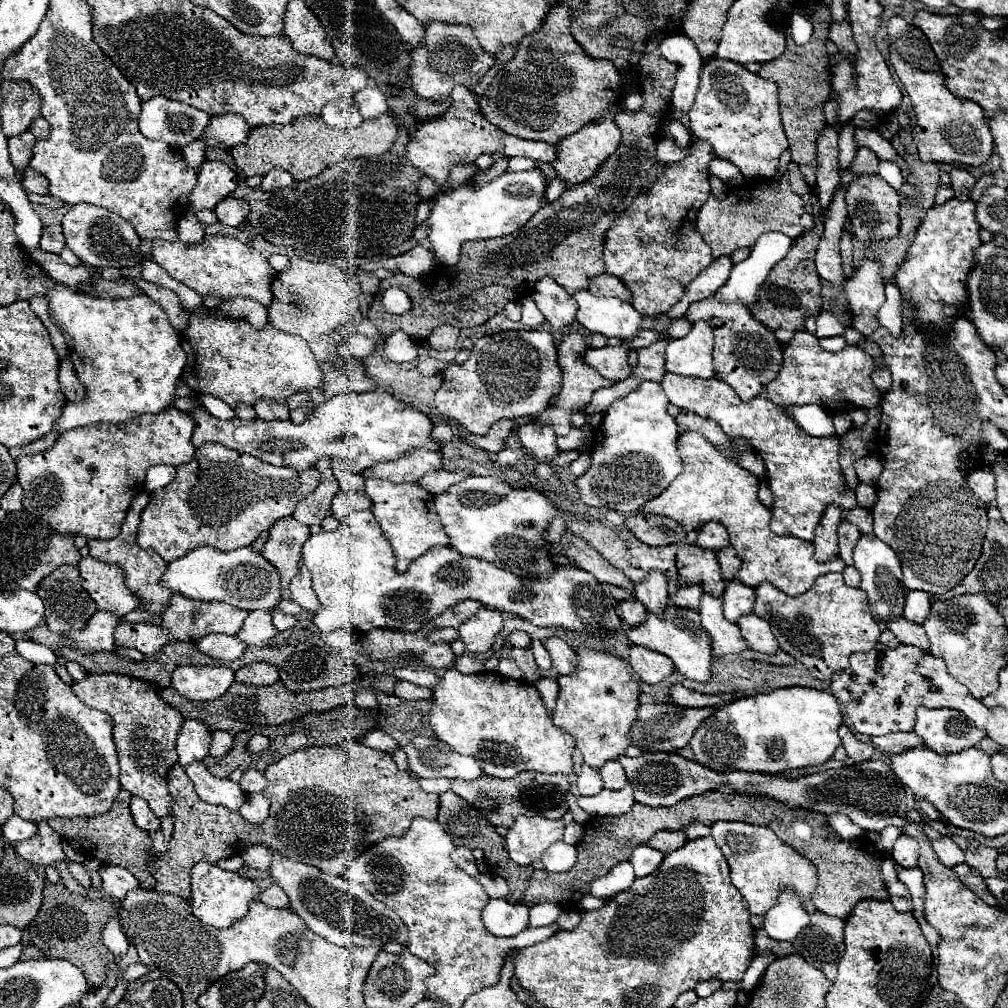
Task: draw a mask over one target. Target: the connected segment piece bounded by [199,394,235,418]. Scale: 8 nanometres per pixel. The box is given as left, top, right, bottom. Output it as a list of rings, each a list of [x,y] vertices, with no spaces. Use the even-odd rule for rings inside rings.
[[[211,394],[199,396],[199,402],[201,402],[213,416],[217,416],[217,418],[233,418],[233,416],[235,416],[235,412],[231,410],[231,406],[227,406],[221,398],[215,398],[215,396],[211,396]]]

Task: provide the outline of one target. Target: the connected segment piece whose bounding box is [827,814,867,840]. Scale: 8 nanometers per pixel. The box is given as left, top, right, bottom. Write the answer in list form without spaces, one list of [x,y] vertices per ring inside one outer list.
[[[829,814],[827,820],[833,826],[833,830],[841,838],[845,838],[845,840],[855,840],[855,838],[861,838],[861,836],[867,834],[865,830],[861,830],[859,826],[855,826],[853,822],[849,822],[849,818],[843,818],[843,814]]]

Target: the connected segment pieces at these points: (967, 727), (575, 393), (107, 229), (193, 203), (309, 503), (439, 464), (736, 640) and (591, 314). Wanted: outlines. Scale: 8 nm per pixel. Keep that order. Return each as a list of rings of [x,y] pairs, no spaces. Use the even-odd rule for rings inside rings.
[[[919,708],[917,724],[913,728],[937,754],[953,754],[977,746],[987,734],[975,728],[965,714],[951,708]]]
[[[565,334],[561,346],[559,346],[559,366],[561,366],[561,372],[563,372],[563,382],[561,382],[561,392],[557,394],[557,398],[553,400],[553,404],[543,412],[539,414],[539,418],[543,420],[541,424],[547,424],[547,426],[553,426],[555,432],[557,432],[557,426],[567,422],[571,424],[569,416],[573,412],[581,412],[585,408],[585,404],[591,400],[593,392],[597,388],[603,388],[603,386],[611,386],[613,382],[599,376],[597,370],[593,370],[591,366],[587,366],[583,360],[581,360],[581,354],[585,352],[585,340],[581,334]]]
[[[75,204],[71,210],[63,216],[63,234],[67,238],[67,248],[71,248],[81,262],[91,266],[113,266],[113,268],[129,268],[139,266],[143,262],[143,256],[139,254],[139,236],[135,234],[135,228],[123,220],[121,216],[93,206],[93,204]]]
[[[205,162],[199,170],[197,186],[189,194],[189,210],[197,212],[203,208],[213,208],[217,202],[233,194],[238,182],[237,174],[227,164]]]
[[[321,460],[317,464],[317,470],[321,472],[321,482],[315,488],[315,492],[311,492],[307,498],[303,498],[303,502],[297,506],[293,518],[307,524],[307,526],[321,526],[321,522],[331,516],[331,500],[335,498],[335,494],[339,492],[339,482],[331,472],[331,462],[329,460]]]
[[[409,450],[401,454],[395,462],[381,462],[377,466],[371,466],[369,470],[363,470],[363,480],[369,478],[381,478],[395,484],[401,482],[417,482],[431,470],[443,468],[443,452],[435,450]]]
[[[703,594],[697,612],[701,616],[703,628],[713,638],[713,652],[717,656],[739,654],[741,650],[747,648],[747,642],[745,642],[739,626],[737,624],[731,624],[723,616],[723,602],[721,602],[721,598]]]
[[[587,290],[573,292],[579,304],[577,322],[591,334],[603,334],[607,338],[633,340],[641,332],[643,316],[619,298],[597,298]]]

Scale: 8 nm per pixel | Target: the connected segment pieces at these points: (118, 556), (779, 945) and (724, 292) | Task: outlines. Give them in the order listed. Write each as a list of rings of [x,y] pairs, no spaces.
[[[141,492],[139,496],[135,496],[135,500],[131,502],[131,508],[127,510],[125,522],[121,526],[121,534],[113,540],[89,540],[89,554],[101,562],[109,562],[109,564],[117,564],[121,566],[121,570],[125,572],[125,584],[129,586],[129,590],[135,594],[135,598],[139,598],[139,610],[149,612],[149,614],[163,614],[169,606],[169,598],[171,592],[165,590],[159,582],[161,576],[167,568],[167,562],[153,550],[143,550],[137,546],[135,542],[135,534],[137,534],[137,526],[139,526],[139,514],[143,512],[143,508],[149,502],[149,492]]]
[[[815,912],[811,916],[809,926],[805,926],[793,942],[773,940],[765,934],[763,928],[759,928],[759,930],[755,930],[755,950],[757,952],[773,952],[777,958],[789,956],[789,954],[801,954],[809,964],[823,970],[823,974],[833,982],[835,974],[837,974],[837,962],[841,960],[841,954],[843,954],[843,920],[835,918],[835,916],[825,916],[821,912]]]
[[[779,232],[763,234],[755,242],[755,246],[751,248],[751,256],[747,260],[743,260],[743,262],[739,262],[739,264],[733,266],[729,280],[713,294],[713,298],[717,298],[719,302],[737,302],[737,304],[743,304],[745,308],[757,306],[759,304],[761,284],[765,282],[765,278],[773,270],[773,266],[785,258],[785,254],[789,252],[789,246],[791,244],[793,244],[793,240],[789,236],[785,236],[785,234],[779,234]]]

